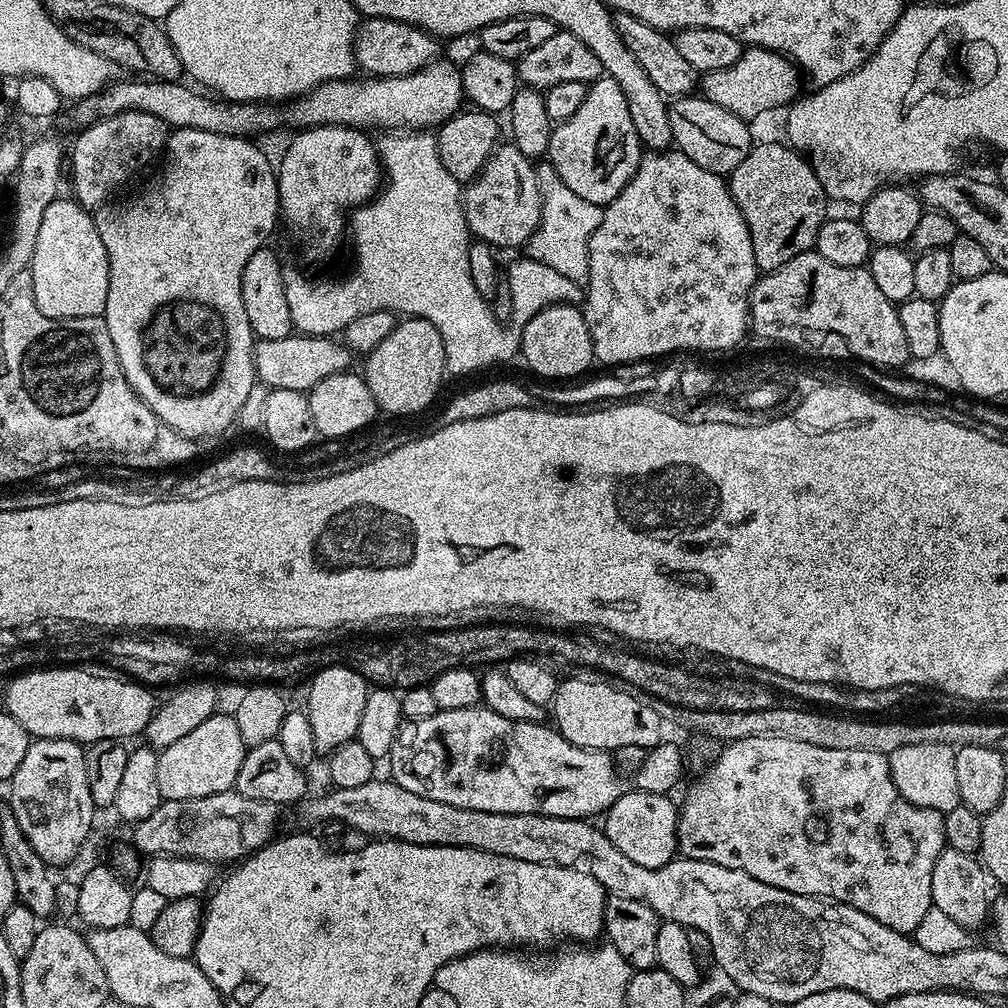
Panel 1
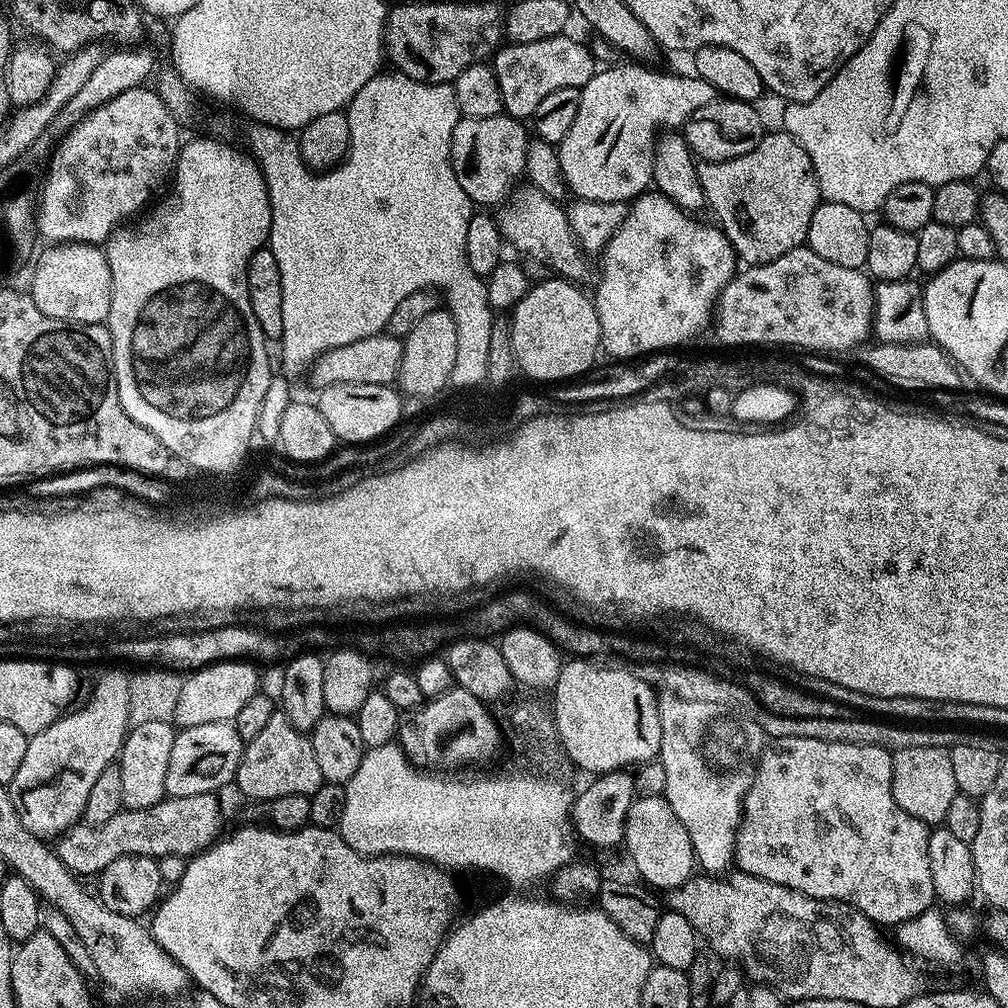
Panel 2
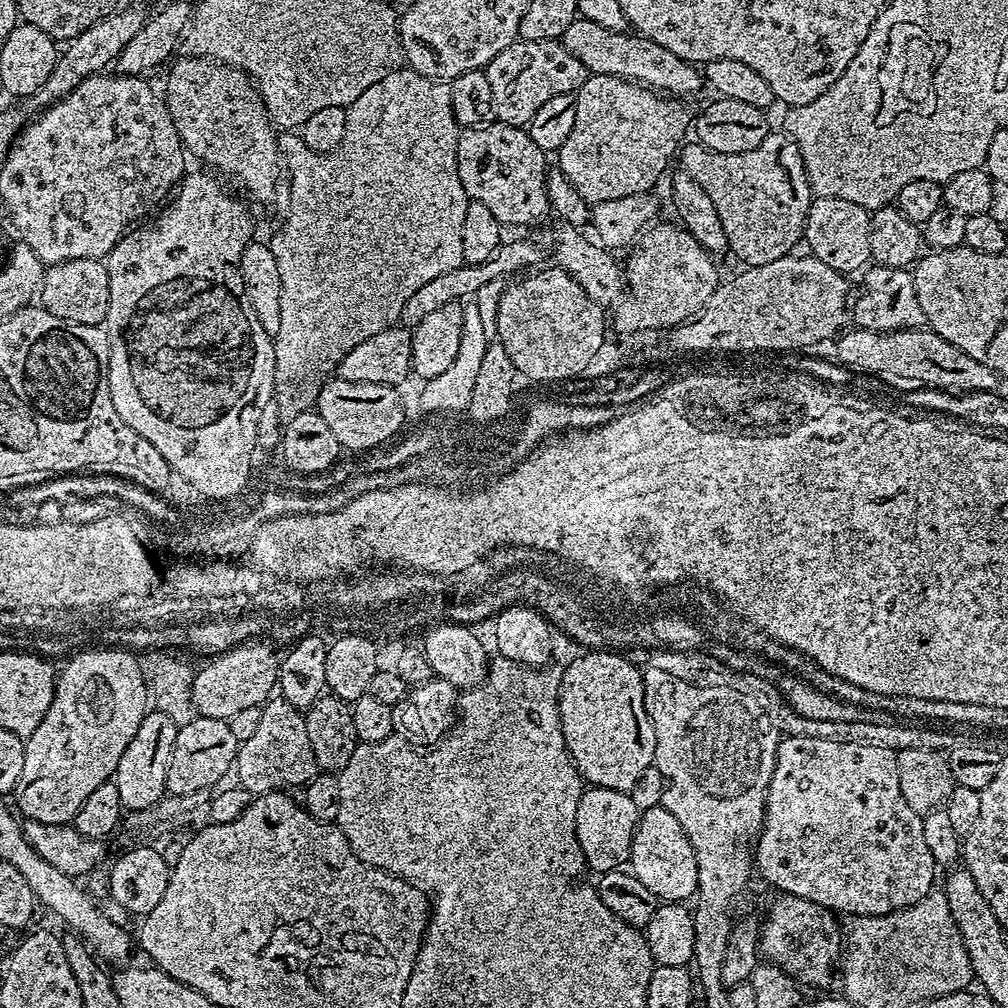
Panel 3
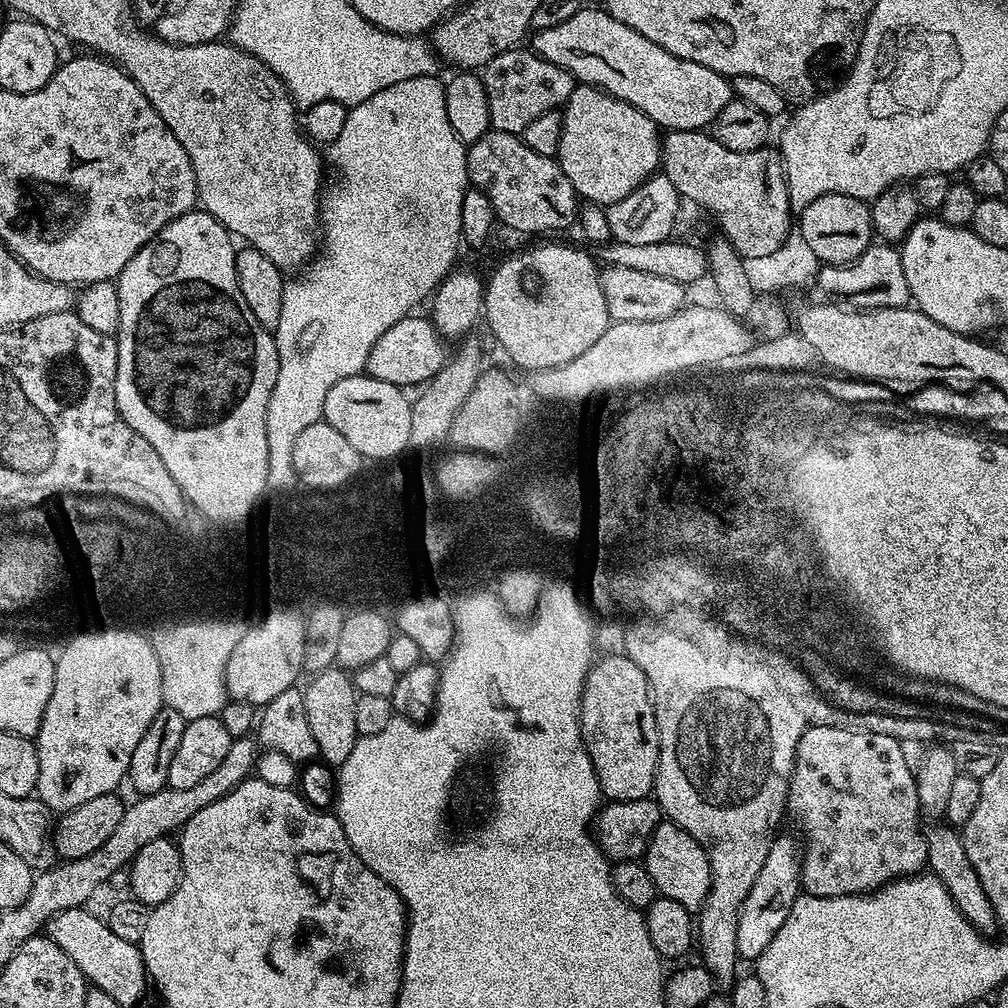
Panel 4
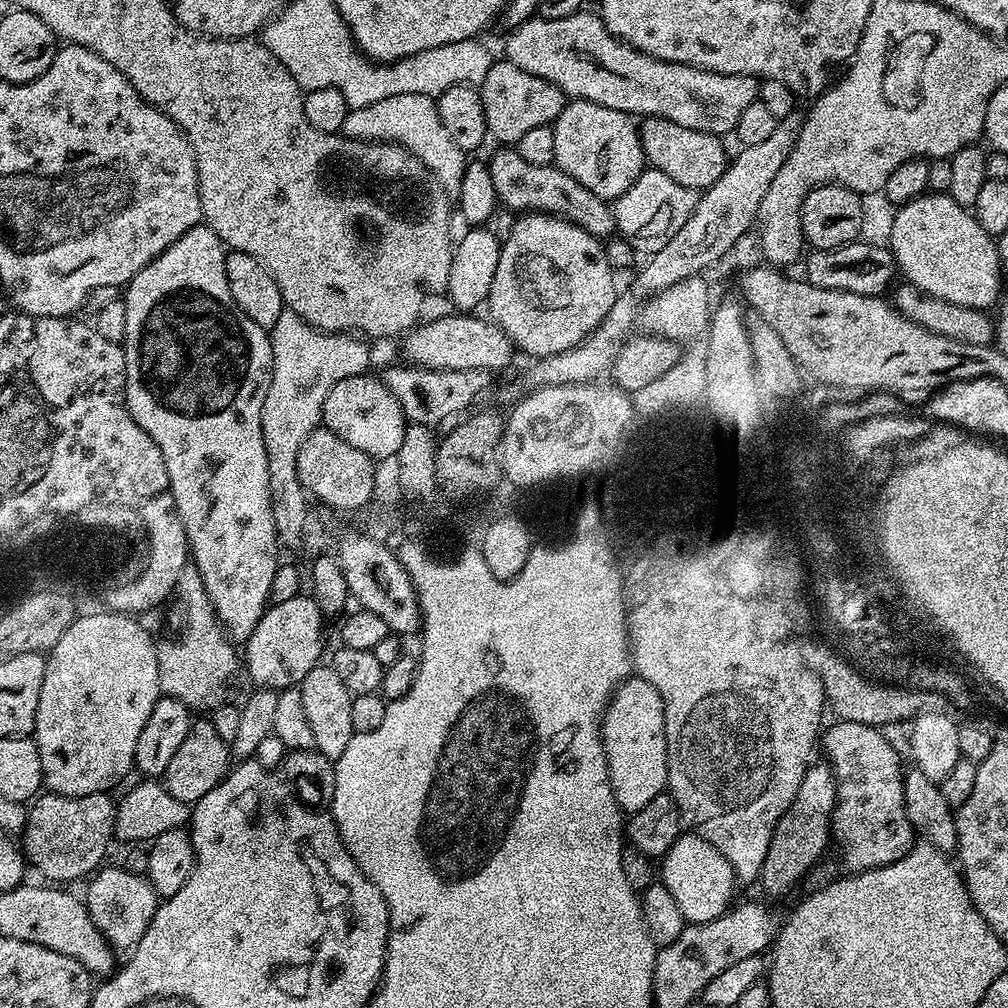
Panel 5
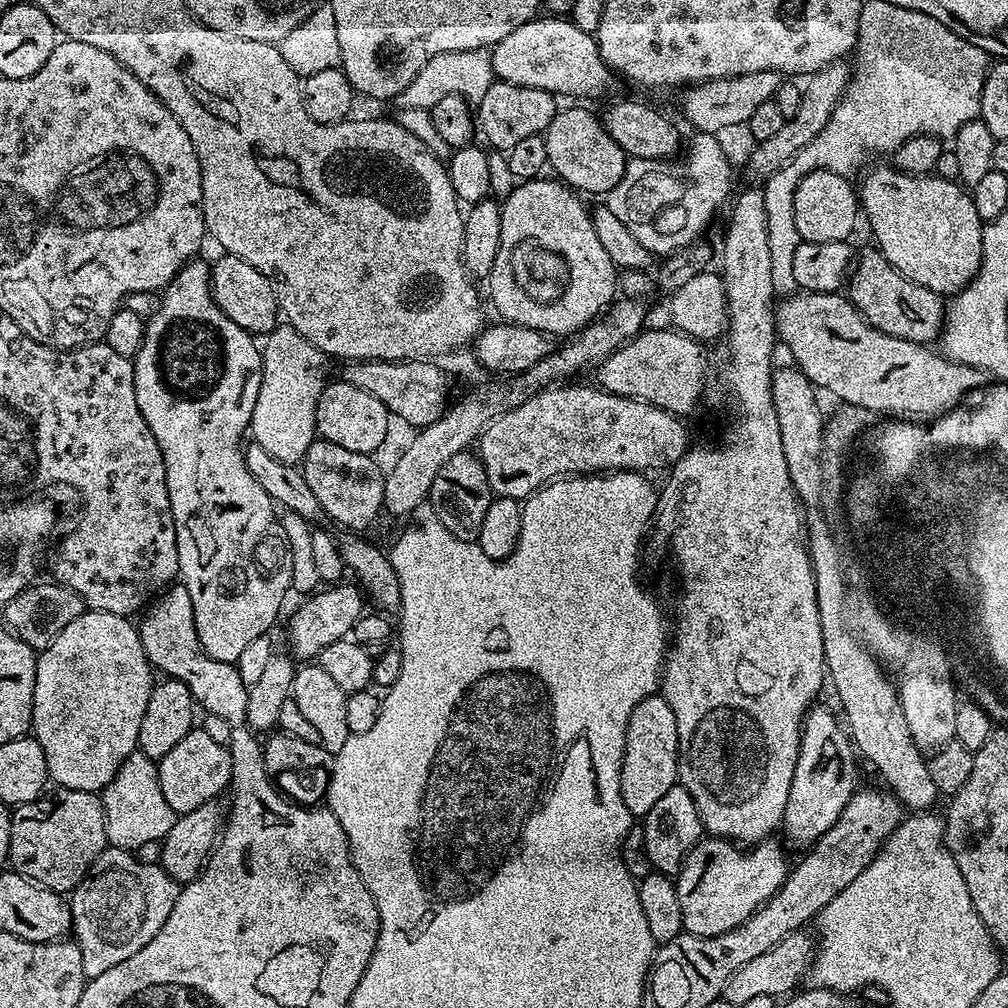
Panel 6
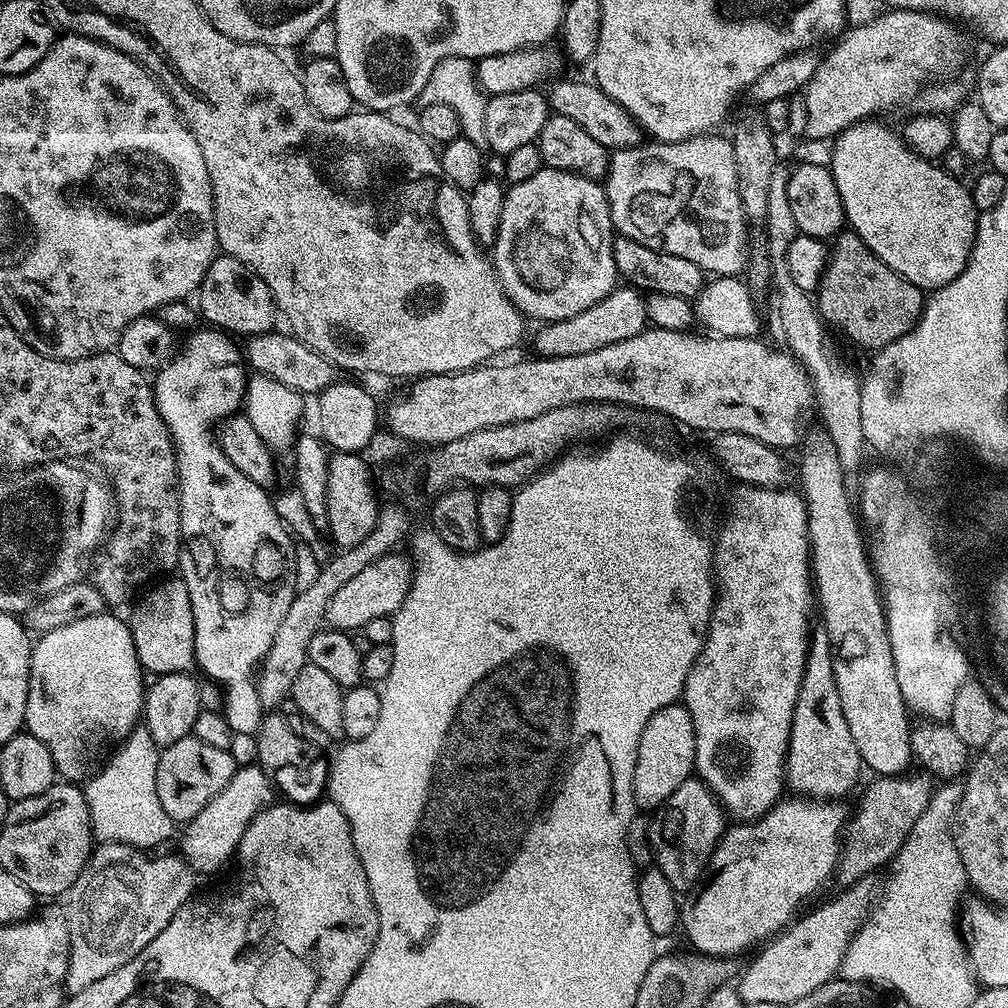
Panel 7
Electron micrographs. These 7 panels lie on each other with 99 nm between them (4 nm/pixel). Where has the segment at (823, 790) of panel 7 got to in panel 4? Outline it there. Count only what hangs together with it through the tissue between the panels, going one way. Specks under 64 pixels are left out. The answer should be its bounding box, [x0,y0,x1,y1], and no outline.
[736,835,802,962]

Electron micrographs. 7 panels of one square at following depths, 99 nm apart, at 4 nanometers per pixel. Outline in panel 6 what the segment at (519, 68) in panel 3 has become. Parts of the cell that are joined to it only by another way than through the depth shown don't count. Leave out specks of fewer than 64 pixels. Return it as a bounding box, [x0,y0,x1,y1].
[478,80,558,154]

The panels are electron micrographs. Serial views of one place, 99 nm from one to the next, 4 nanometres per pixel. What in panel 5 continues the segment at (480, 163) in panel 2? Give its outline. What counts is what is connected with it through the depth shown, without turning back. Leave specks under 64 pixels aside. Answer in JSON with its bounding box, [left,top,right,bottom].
[487,150,616,238]

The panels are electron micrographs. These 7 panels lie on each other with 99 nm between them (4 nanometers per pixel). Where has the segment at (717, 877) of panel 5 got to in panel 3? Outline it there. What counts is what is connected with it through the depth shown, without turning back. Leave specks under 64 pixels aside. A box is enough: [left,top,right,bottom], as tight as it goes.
[630,806,698,902]

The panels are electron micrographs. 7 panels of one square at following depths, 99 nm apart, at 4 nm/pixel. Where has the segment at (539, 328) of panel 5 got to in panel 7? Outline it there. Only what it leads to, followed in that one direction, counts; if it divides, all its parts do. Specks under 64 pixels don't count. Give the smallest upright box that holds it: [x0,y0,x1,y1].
[494,166,618,322]

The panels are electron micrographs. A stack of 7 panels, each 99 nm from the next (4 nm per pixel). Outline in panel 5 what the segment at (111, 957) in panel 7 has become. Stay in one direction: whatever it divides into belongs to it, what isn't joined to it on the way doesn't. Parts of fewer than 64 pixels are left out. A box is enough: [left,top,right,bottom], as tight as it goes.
[86,867,158,950]

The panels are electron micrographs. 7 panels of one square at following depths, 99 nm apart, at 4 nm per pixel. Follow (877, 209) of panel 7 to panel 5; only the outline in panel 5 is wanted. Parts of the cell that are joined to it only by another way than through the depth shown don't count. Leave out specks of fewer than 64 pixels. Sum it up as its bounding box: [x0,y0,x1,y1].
[890,194,1002,310]

